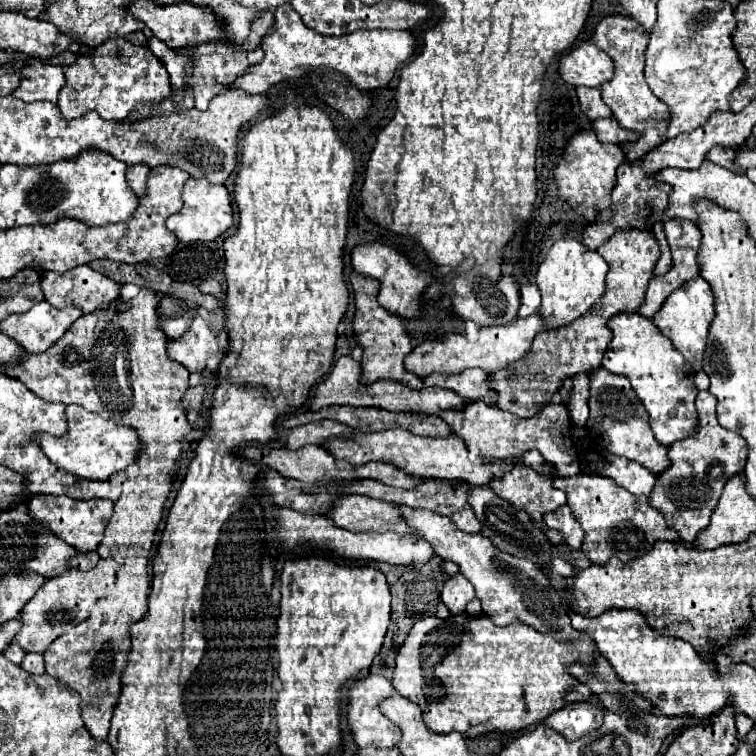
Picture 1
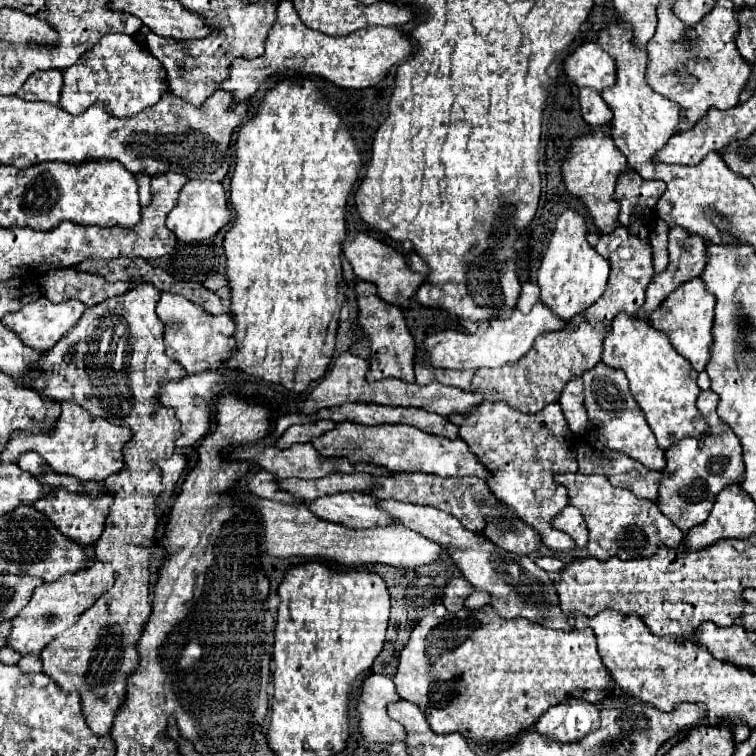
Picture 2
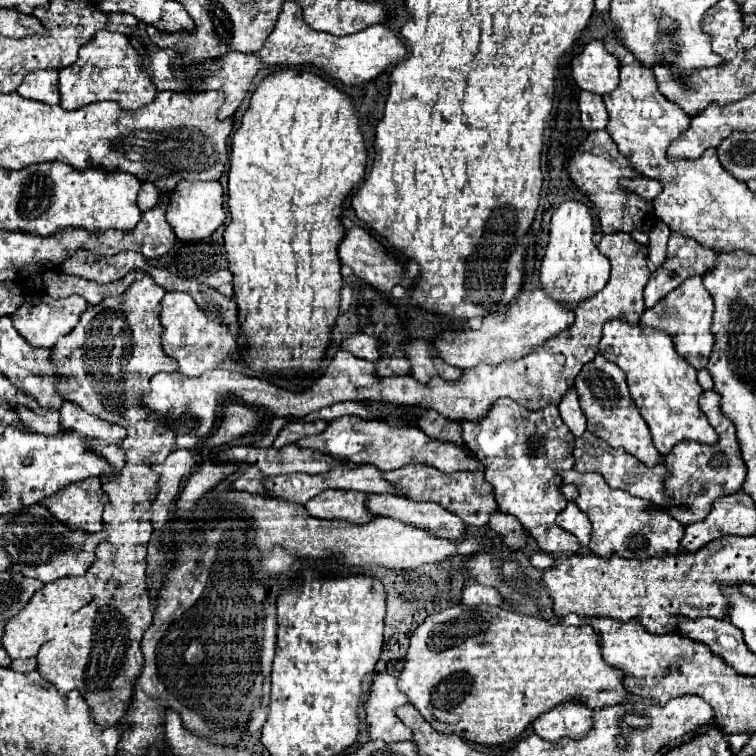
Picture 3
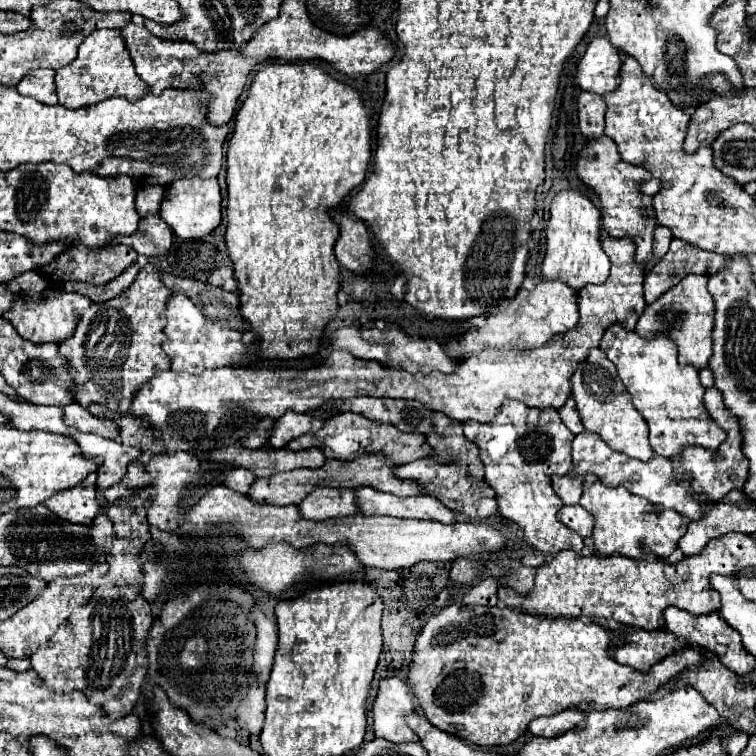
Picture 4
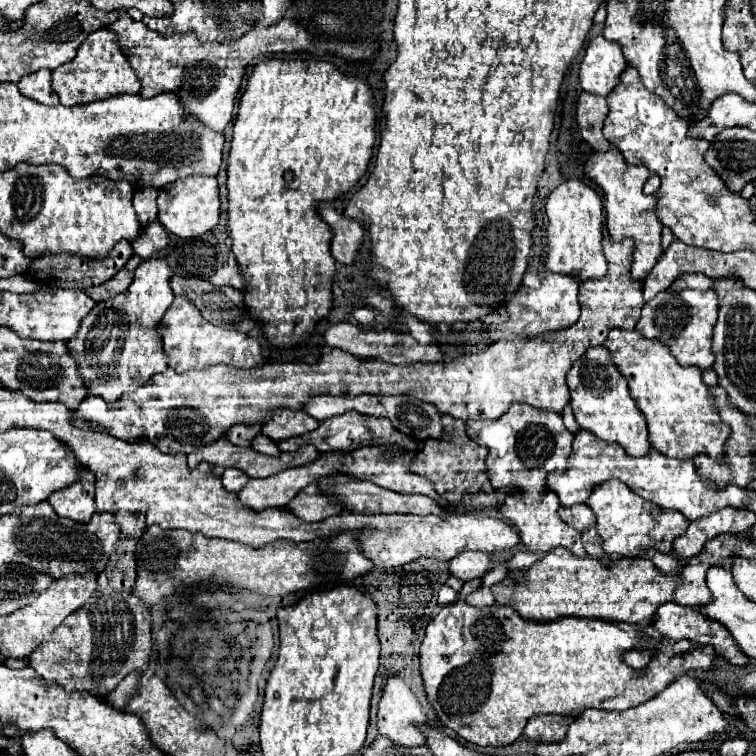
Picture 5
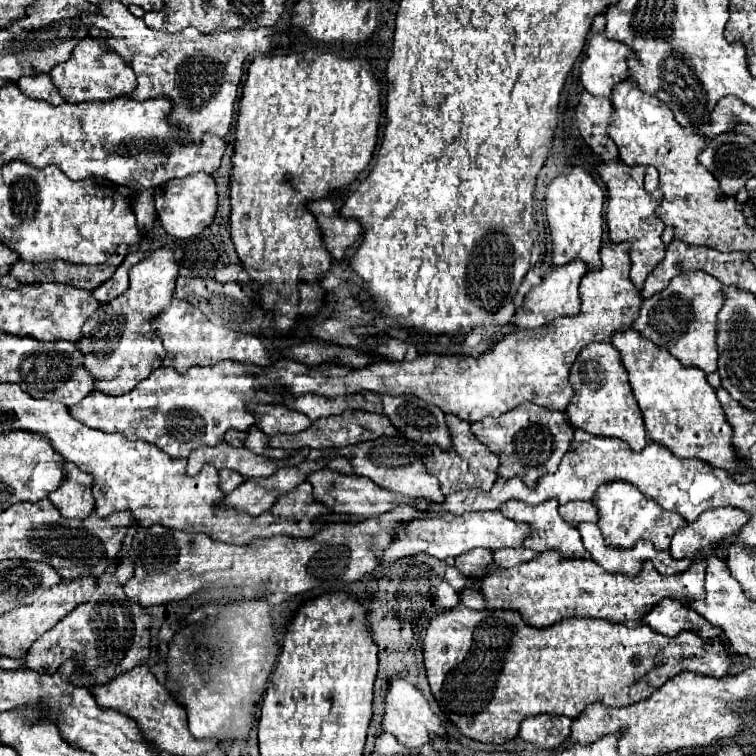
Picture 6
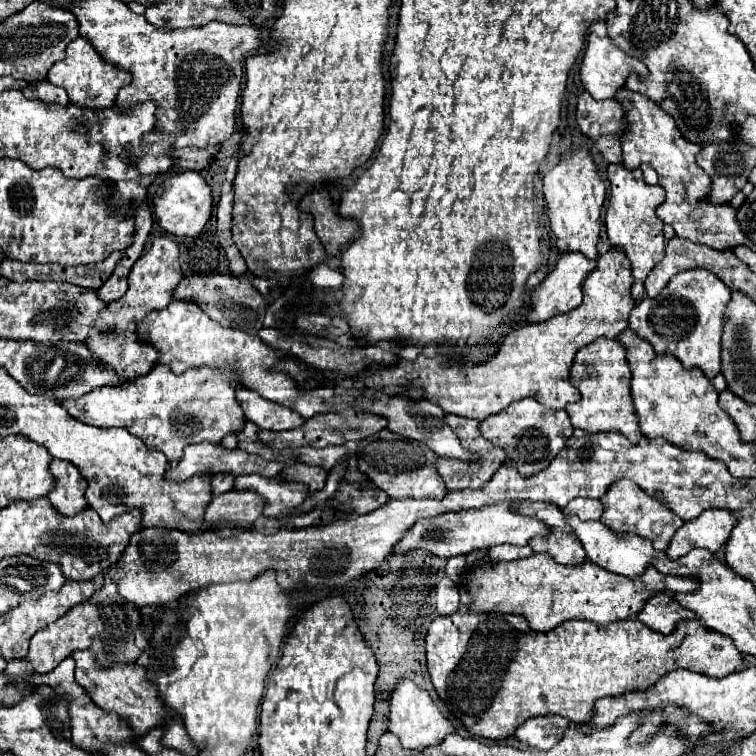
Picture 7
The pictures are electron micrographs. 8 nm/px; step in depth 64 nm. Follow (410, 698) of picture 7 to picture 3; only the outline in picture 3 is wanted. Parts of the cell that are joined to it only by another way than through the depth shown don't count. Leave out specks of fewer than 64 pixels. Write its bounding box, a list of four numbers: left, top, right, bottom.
[366,674,412,742]

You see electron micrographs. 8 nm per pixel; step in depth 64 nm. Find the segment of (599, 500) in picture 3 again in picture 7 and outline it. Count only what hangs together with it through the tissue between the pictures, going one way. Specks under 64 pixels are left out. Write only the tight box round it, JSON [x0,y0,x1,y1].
[600,480,684,550]

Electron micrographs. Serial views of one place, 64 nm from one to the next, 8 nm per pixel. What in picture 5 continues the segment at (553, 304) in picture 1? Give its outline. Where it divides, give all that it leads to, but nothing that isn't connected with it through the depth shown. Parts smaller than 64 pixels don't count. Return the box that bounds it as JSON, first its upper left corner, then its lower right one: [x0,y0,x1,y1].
[546,178,606,280]

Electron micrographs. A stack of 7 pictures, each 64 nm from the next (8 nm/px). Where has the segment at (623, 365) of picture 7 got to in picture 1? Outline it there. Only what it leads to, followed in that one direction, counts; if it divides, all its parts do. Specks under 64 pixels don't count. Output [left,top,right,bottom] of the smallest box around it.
[586,366,670,474]

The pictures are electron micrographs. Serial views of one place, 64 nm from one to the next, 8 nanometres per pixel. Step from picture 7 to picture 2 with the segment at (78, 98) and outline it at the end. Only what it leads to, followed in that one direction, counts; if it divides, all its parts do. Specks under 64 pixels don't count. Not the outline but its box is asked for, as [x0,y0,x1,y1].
[60,34,168,116]

